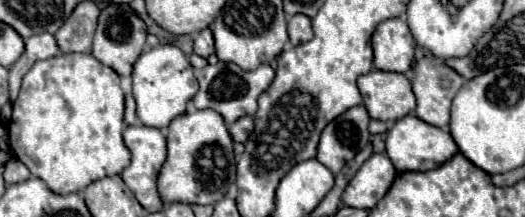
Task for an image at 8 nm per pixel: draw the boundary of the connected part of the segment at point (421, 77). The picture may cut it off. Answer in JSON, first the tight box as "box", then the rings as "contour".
{"box":[411,56,463,128],"contour":[[[425,56],[415,62],[411,84],[417,96],[417,116],[427,124],[447,128],[451,100],[461,88],[463,78],[445,64],[433,64],[433,60]]]}

